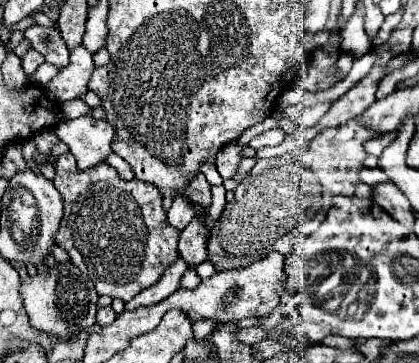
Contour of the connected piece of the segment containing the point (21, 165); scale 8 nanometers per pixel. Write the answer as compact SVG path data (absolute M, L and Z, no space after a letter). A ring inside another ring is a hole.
M11 142L11 145L7 145L7 149L5 149L3 156L13 159L13 162L17 165L17 171L25 171L25 169L27 169L27 163L25 163L23 157L21 157L20 143Z

